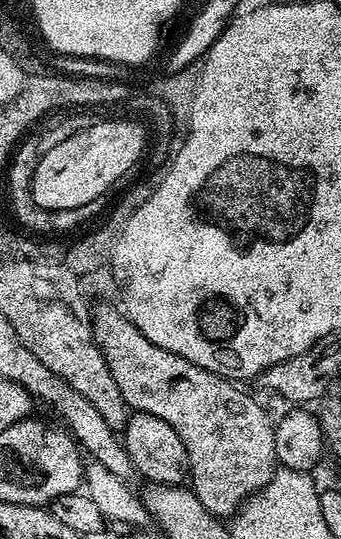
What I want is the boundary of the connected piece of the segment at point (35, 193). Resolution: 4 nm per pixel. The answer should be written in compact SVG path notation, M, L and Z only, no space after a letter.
M98 125L87 130L77 131L69 139L62 140L57 147L50 148L33 171L29 186L33 203L42 209L73 209L79 210L86 205L94 206L95 200L110 187L114 181L119 181L139 161L143 153L143 144L147 137L144 126L135 125Z

